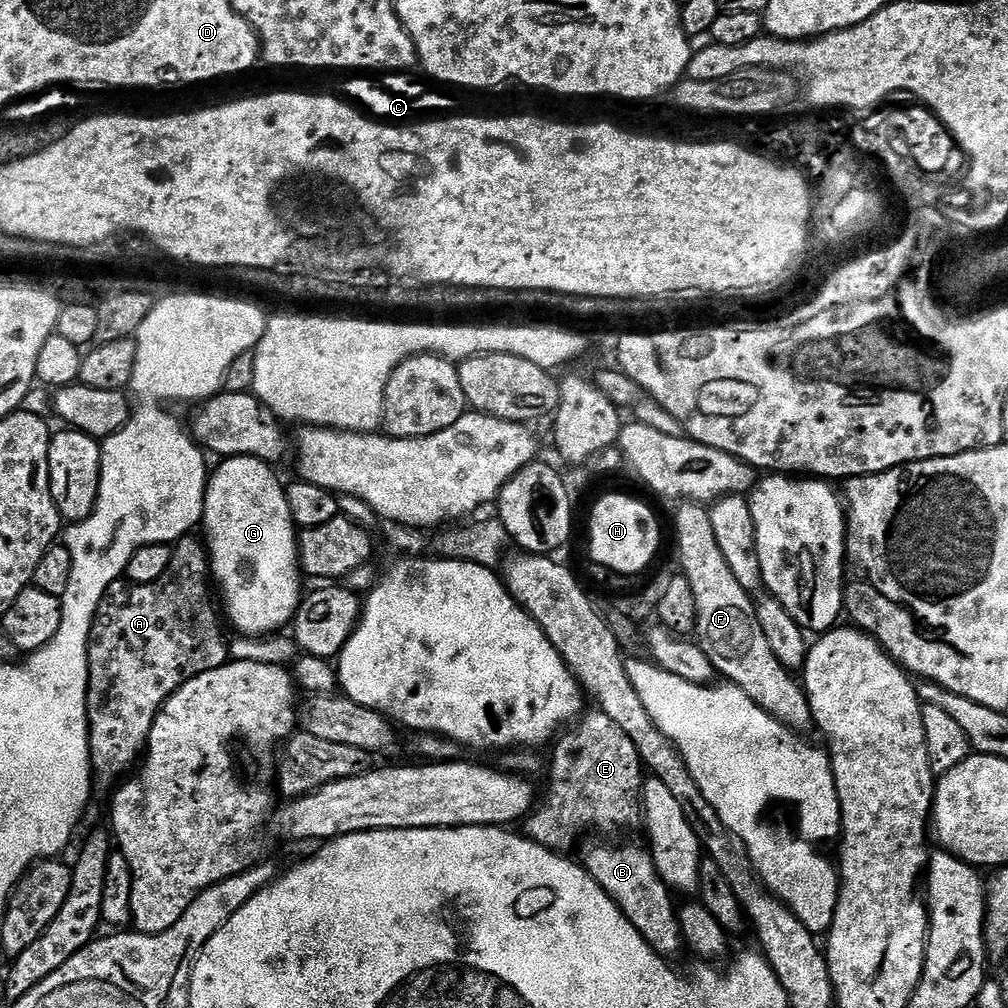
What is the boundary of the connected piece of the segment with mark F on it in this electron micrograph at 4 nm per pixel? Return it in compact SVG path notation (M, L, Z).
M684 502L676 512L676 548L680 551L679 571L690 582L690 590L694 590L694 606L698 606L696 615L695 639L700 649L710 658L717 673L725 676L729 685L741 688L763 712L770 713L786 728L801 730L812 728L812 707L808 705L808 694L799 683L794 681L793 673L782 667L778 658L774 658L774 650L770 650L770 642L766 642L766 634L762 634L762 626L758 626L756 605L753 597L742 586L738 586L738 578L730 571L726 558L722 558L722 550L718 550L718 542L714 538L714 526L710 526L710 511L703 504Z

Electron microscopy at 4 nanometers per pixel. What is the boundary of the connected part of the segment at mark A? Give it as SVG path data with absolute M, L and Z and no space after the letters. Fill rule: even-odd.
M189 534L185 536L184 539L176 541L172 549L172 561L170 562L170 566L166 570L166 574L162 574L162 578L158 578L158 582L154 582L153 584L134 584L131 582L117 582L111 584L108 591L104 593L102 602L98 606L98 614L94 618L94 626L90 630L90 642L88 643L88 747L92 750L92 770L95 779L99 781L99 783L101 780L104 784L113 783L112 785L115 785L117 781L127 777L129 773L137 767L138 761L145 755L148 747L148 735L154 726L156 716L160 712L160 709L164 707L164 703L168 701L184 683L194 679L194 677L198 674L202 674L206 670L214 670L229 663L230 644L227 639L224 641L224 632L220 629L222 616L218 608L218 613L216 613L216 608L212 605L213 589L210 587L210 561L208 559L208 550L203 539L197 538L197 540L195 540L194 537L195 535Z

